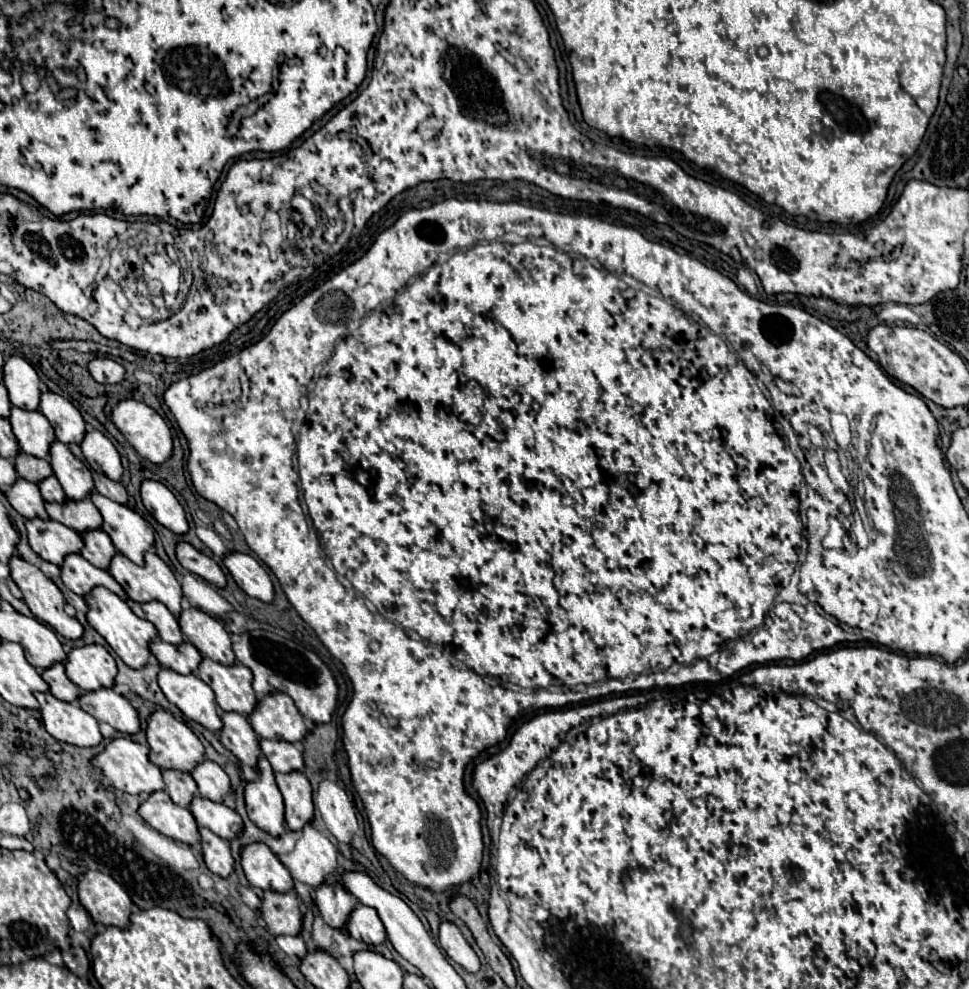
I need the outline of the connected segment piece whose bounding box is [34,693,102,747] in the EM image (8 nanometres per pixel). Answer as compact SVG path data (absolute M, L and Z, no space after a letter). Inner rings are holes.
M34 693L34 695L40 703L42 723L54 739L78 747L94 747L102 741L96 719L86 711L82 711L78 703L60 701L50 693Z

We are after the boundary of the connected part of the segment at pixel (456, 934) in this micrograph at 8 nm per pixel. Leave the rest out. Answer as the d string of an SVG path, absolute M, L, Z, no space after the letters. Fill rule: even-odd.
M444 921L440 925L440 937L438 939L440 939L444 953L448 957L452 957L456 963L460 963L466 971L474 973L480 969L480 961L478 961L476 953L472 951L472 947L466 943L460 929L452 921Z

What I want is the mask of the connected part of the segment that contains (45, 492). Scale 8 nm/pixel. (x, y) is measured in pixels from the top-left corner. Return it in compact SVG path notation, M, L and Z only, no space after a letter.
M54 475L42 479L42 481L38 483L38 487L40 487L40 493L42 493L42 497L44 497L46 501L58 501L58 503L60 503L60 501L66 499L64 489L62 489L62 485L58 483L58 479L56 479Z

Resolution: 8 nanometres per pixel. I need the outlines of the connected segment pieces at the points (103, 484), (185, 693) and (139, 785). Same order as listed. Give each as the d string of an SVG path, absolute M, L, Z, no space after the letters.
M92 471L92 477L94 477L94 489L96 489L98 493L102 493L104 497L108 497L108 499L112 499L112 501L116 501L116 503L126 505L128 495L126 495L126 489L124 489L122 483L112 481L112 479L108 479L106 475L96 473L96 471Z
M162 667L158 673L158 685L162 687L166 699L176 705L188 719L198 721L210 731L222 729L222 721L216 713L214 691L194 673L182 675Z
M130 737L112 739L102 753L92 757L92 765L102 771L102 775L110 781L114 789L120 789L126 793L152 793L152 791L164 789L162 771L148 761L148 747L132 741Z

